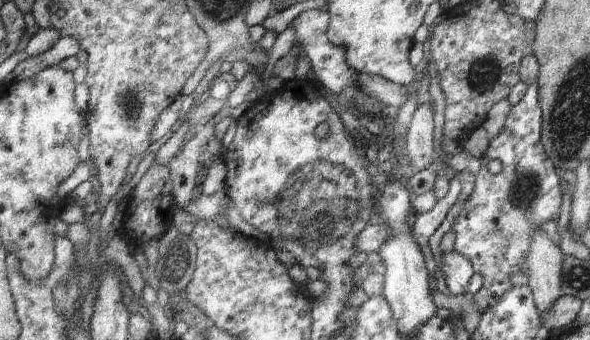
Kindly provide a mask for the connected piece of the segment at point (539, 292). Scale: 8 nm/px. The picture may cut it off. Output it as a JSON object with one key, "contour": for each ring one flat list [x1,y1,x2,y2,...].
{"contour":[[543,230,536,231,529,243,527,259,528,287,539,314,547,315,561,294,562,250]]}

